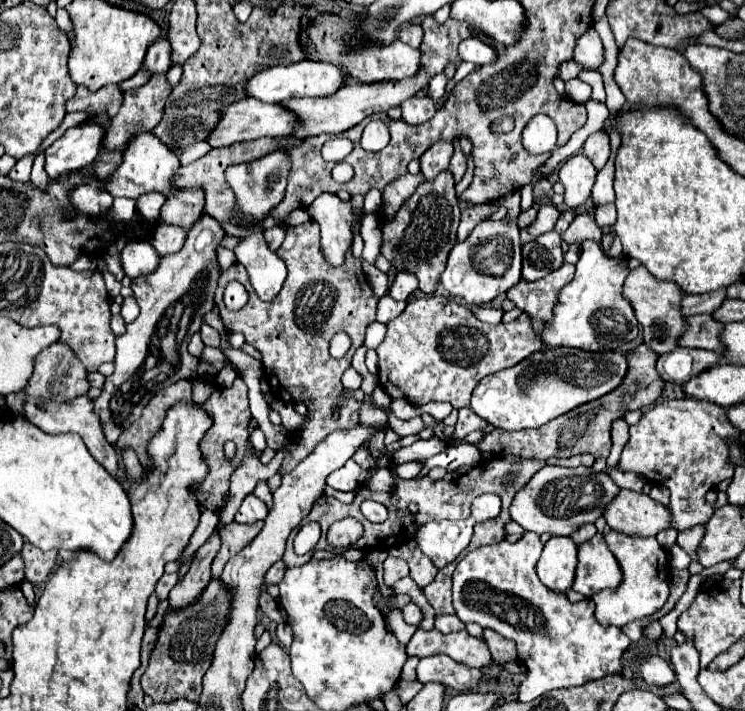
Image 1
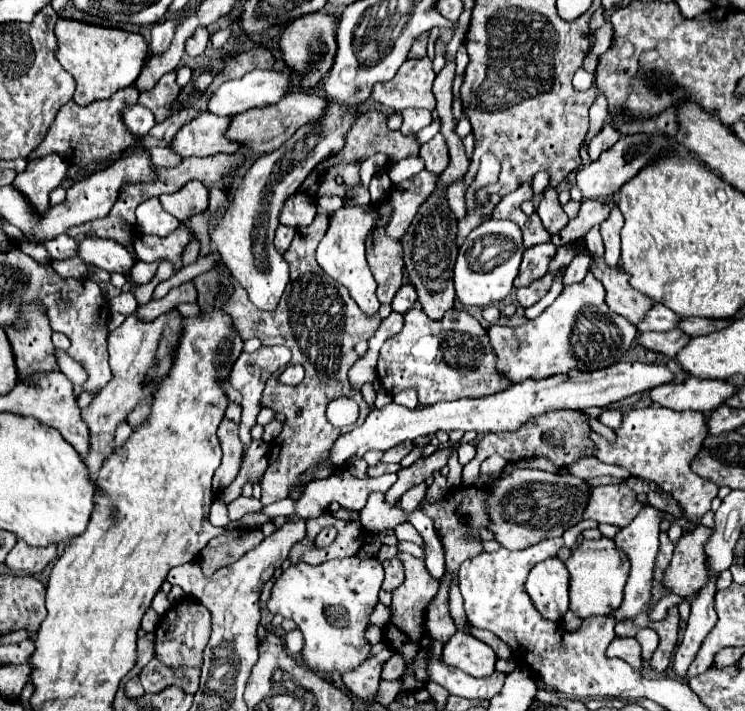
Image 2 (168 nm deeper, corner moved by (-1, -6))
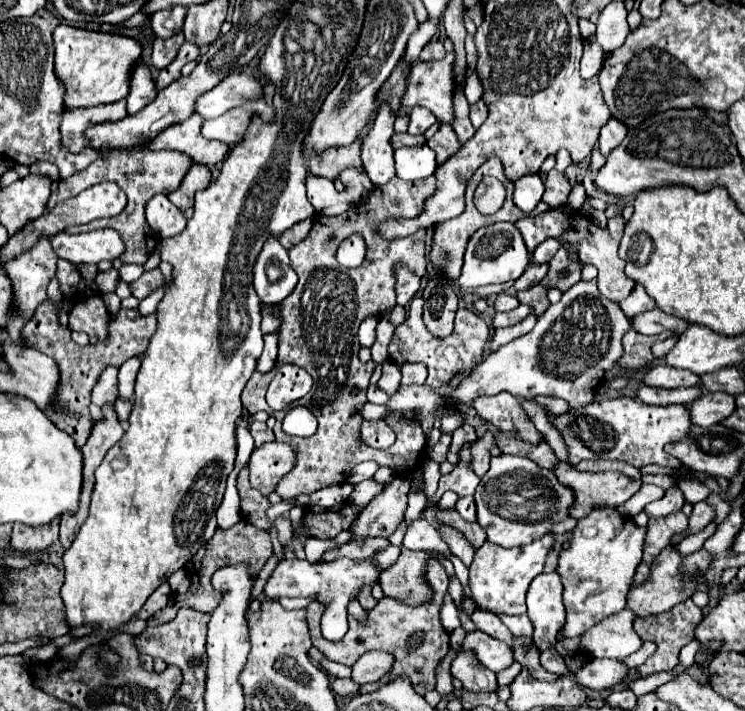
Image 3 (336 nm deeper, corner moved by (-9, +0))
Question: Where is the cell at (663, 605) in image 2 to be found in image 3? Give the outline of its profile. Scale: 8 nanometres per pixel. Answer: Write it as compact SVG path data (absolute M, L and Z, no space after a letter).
M630 609L600 621L592 629L582 635L580 649L594 657L608 657L608 659L624 659L630 653L642 647L642 639L634 633L634 619L638 615Z

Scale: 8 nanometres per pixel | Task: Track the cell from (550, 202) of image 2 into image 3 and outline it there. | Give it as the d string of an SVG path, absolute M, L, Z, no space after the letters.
M550 171L546 175L546 193L542 197L542 201L550 207L550 209L558 209L558 207L564 207L566 201L568 201L568 195L570 195L570 183L568 183L568 177L564 173L558 173L558 171Z

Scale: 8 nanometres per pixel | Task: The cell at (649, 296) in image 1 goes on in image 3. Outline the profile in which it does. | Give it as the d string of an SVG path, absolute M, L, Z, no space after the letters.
M572 213L570 229L566 229L566 233L560 237L560 241L572 243L572 247L578 249L580 261L582 263L592 263L598 269L598 289L604 297L618 303L618 301L624 301L634 291L636 283L624 275L624 265L626 263L618 257L618 243L610 237L610 233L606 229L596 227L590 217L584 217L580 213Z

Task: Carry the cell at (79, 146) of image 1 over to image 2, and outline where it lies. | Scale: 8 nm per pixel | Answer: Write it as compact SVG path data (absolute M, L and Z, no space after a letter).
M48 155L42 159L28 161L26 171L16 175L12 187L28 199L30 207L36 213L44 213L50 207L50 191L64 181L68 167L70 163L60 155Z

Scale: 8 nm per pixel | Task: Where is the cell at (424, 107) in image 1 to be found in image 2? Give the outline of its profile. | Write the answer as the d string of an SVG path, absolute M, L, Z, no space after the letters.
M406 109L402 111L402 117L404 117L404 123L400 127L402 135L416 135L420 129L432 123L432 115L426 109Z

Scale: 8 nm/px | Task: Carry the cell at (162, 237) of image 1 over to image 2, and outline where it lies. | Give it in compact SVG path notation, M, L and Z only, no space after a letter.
M138 261L132 269L130 269L130 279L126 281L126 285L122 287L122 292L130 291L130 287L136 283L136 285L144 285L144 283L148 283L152 277L154 277L154 273L156 273L156 267L158 267L158 263L144 263L144 261Z

